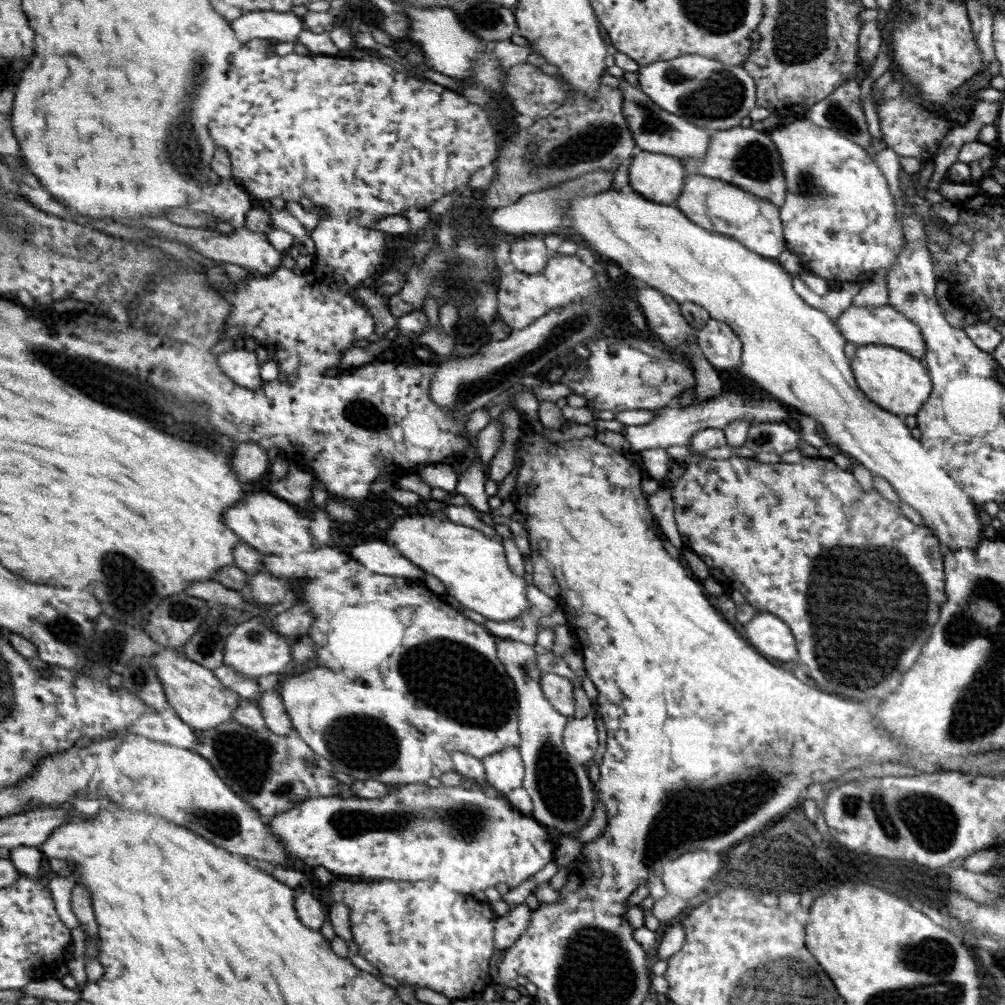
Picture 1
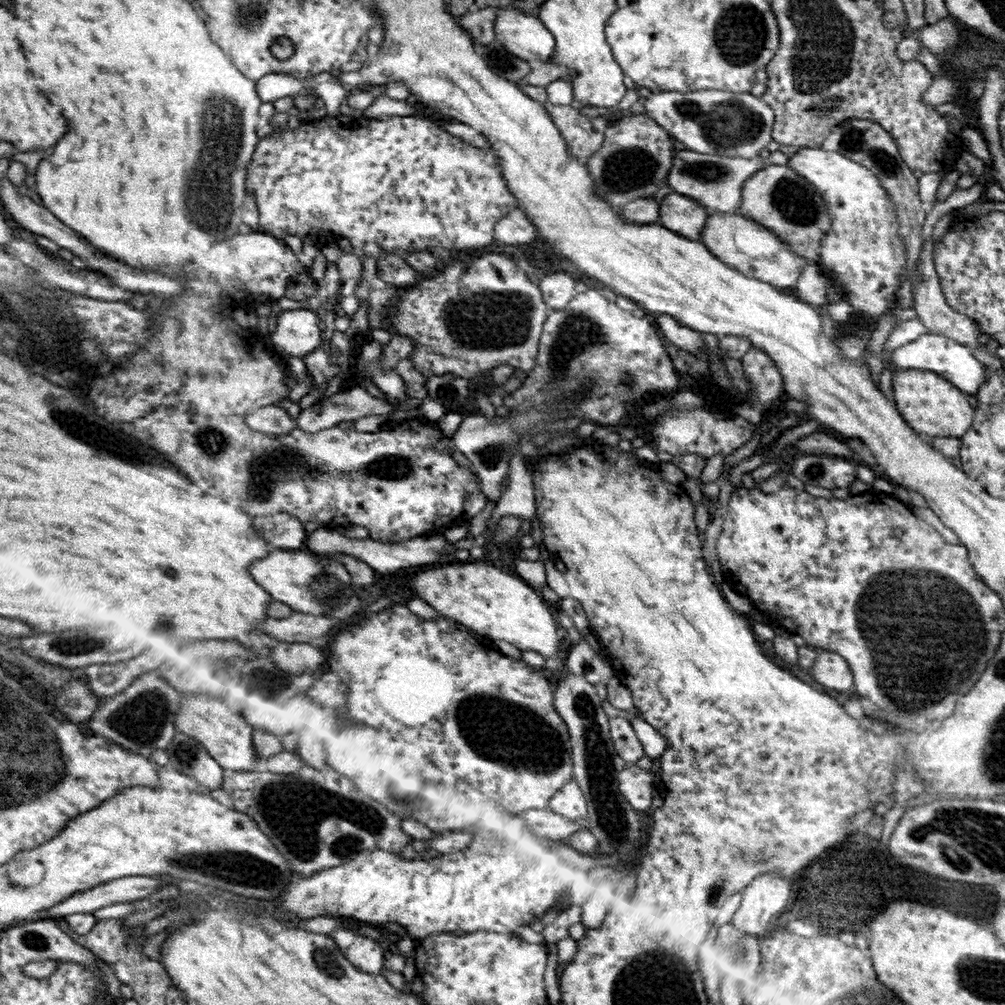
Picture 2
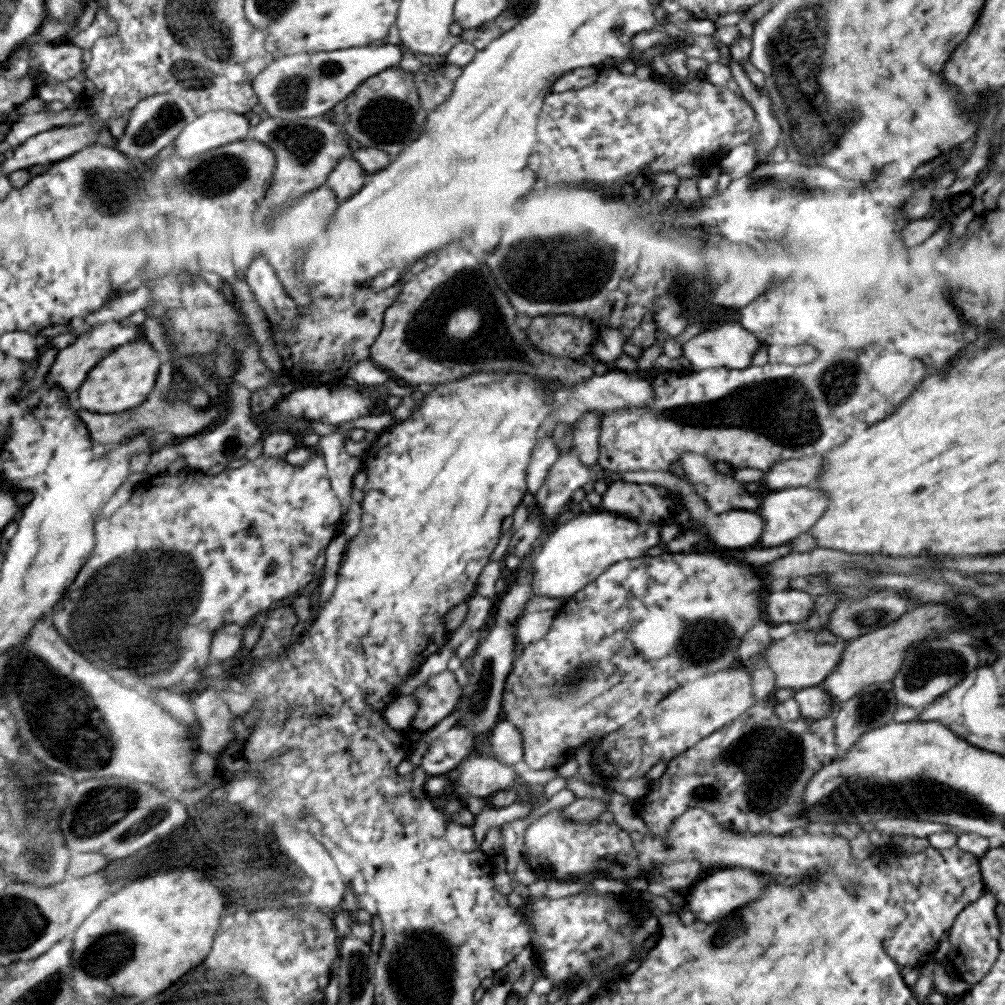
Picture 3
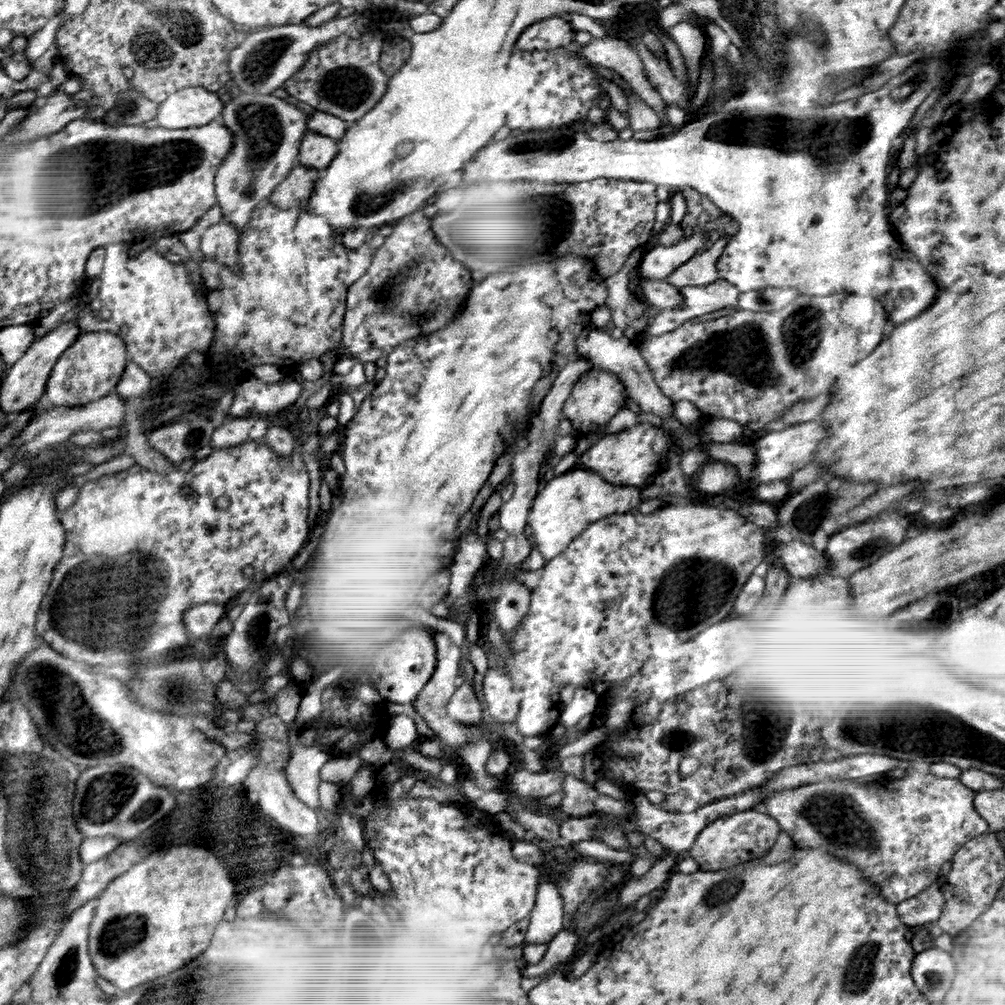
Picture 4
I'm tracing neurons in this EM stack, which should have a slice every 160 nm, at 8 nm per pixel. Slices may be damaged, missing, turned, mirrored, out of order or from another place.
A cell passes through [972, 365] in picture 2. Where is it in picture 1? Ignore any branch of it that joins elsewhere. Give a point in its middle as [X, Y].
[881, 326]

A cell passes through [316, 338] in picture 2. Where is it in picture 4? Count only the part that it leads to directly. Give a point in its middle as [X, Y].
[657, 264]

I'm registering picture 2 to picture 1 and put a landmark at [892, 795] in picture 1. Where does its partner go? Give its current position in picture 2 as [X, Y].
[956, 819]

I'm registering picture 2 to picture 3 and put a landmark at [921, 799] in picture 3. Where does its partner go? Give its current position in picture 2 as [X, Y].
[143, 862]

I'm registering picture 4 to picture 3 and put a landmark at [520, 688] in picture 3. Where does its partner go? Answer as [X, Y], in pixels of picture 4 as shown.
[506, 650]

